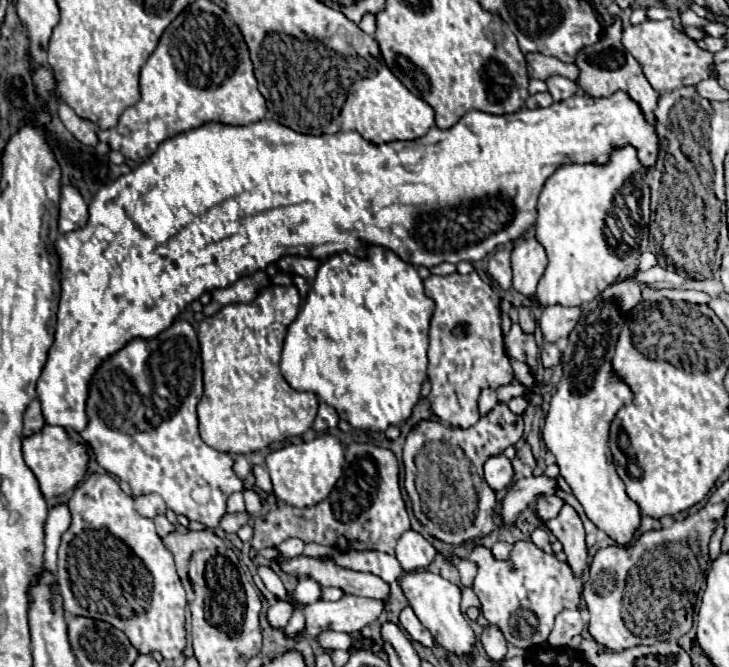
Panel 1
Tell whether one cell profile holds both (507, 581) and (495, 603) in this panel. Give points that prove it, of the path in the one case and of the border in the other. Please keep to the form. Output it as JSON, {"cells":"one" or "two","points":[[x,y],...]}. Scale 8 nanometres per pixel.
{"cells":"one","points":[[508,594]]}

